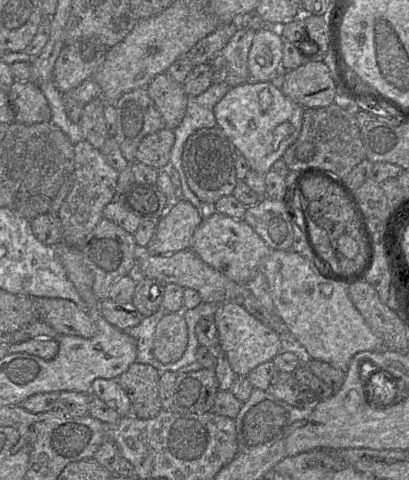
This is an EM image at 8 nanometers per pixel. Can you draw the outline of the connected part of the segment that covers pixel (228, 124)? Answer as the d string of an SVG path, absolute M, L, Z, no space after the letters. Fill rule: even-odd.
M250 79L230 88L214 106L217 125L244 156L251 170L265 175L275 161L282 159L287 148L296 141L302 128L305 108L286 97L271 82Z

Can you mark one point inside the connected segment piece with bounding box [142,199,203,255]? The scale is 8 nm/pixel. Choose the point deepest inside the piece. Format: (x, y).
(174, 231)

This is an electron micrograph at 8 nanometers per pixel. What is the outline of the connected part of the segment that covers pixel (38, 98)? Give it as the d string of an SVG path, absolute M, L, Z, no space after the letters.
M31 80L14 81L8 97L15 112L14 121L23 124L51 121L49 103L39 85Z

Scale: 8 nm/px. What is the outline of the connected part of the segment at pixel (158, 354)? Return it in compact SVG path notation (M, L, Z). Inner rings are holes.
M168 312L156 325L153 355L163 364L176 362L183 356L187 341L187 324L182 312Z

